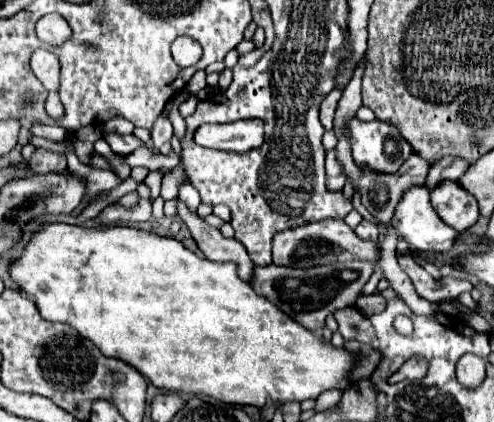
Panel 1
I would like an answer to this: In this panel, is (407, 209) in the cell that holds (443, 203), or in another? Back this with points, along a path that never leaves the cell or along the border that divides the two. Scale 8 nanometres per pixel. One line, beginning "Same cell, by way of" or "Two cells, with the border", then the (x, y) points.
Two cells, with the border (430, 191), (430, 200), (434, 210), (436, 210), (436, 214), (448, 226), (455, 228), (459, 233)

